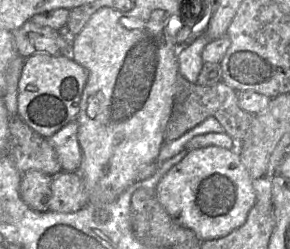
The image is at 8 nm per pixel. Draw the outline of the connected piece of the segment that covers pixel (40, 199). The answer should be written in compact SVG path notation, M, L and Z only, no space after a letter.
M27 171L22 174L19 193L21 199L37 212L49 211L52 177L40 171Z

